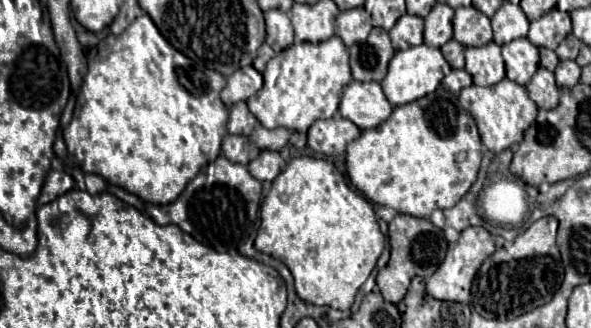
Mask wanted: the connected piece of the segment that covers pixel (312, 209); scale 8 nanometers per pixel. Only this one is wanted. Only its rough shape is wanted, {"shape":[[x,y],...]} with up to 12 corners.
{"shape":[[293,159],[255,247],[347,311],[385,247],[333,163]]}

